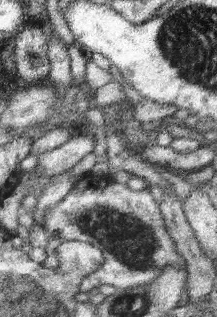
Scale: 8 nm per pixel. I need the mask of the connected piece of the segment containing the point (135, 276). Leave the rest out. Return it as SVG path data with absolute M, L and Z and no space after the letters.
M92 173L81 178L77 186L67 194L67 198L59 206L51 208L47 219L44 220L44 228L48 235L46 239L51 240L49 248L53 248L53 250L65 240L80 240L93 244L104 252L105 265L81 284L80 292L89 293L89 290L101 285L111 285L118 292L125 292L131 287L151 284L153 280L159 278L159 274L167 266L177 266L177 268L187 270L187 260L177 250L176 242L168 233L161 204L155 202L155 198L148 188L141 191L131 190L127 184L119 184L119 182Z

